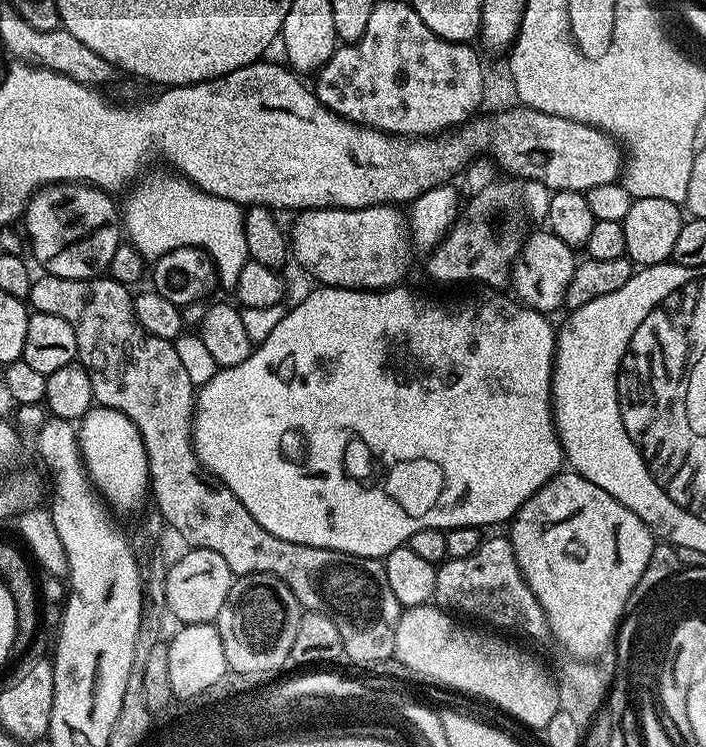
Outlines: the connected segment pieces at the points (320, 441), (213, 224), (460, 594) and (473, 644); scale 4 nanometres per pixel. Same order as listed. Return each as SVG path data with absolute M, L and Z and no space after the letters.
M316 286L309 296L304 296L297 302L293 308L289 307L285 311L282 322L270 330L270 334L261 344L255 345L252 352L245 360L238 362L238 366L229 368L220 368L205 384L199 385L198 391L194 396L194 411L190 421L191 446L192 451L196 453L196 458L201 469L213 472L225 488L229 488L254 514L258 526L270 530L270 534L282 538L286 542L298 542L302 546L318 546L319 548L329 548L338 550L346 554L355 556L365 556L379 560L391 554L396 548L402 548L407 545L410 534L416 533L423 528L438 528L447 530L457 528L458 526L470 526L471 528L480 528L484 524L500 524L511 521L516 515L517 509L521 507L545 483L550 477L561 471L565 463L564 452L560 449L560 443L556 438L556 431L550 413L550 383L552 357L555 351L555 333L554 324L552 324L547 315L542 312L536 312L520 303L519 300L511 295L499 296L499 291L492 290L488 293L488 300L464 300L461 304L439 304L436 300L431 300L428 296L419 296L416 292L411 292L405 286L393 286L383 290L361 290L359 288L329 288L327 286Z
M175 175L144 180L129 194L128 201L122 204L122 228L127 243L148 262L155 262L178 247L202 248L215 263L219 287L235 289L238 274L242 274L242 266L248 261L245 209L204 191L183 175Z
M504 534L492 536L489 540L488 537L481 539L474 554L466 558L449 558L439 565L436 570L434 600L437 605L457 608L458 611L469 612L480 620L489 620L490 623L497 624L492 626L500 630L521 628L528 632L539 624L541 627L544 620L544 612L518 570L512 544Z
M431 603L404 608L396 627L395 659L436 684L445 684L456 692L497 704L504 714L518 718L525 729L544 729L550 718L560 711L559 683L554 676L526 649L511 644L504 637L507 635L463 628L447 614L443 607Z

